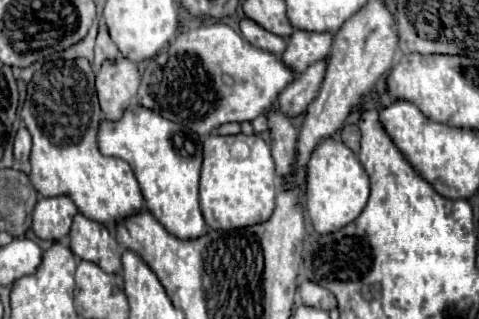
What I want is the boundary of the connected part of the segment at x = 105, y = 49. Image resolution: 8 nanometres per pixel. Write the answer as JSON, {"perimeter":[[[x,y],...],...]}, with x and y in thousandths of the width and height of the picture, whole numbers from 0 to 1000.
{"perimeter":[[[213,75],[213,82],[209,82],[209,100],[205,100],[205,125],[200,125],[196,219],[205,219],[205,213],[213,207],[213,194],[221,194],[221,188],[246,188],[246,182],[255,182],[255,176],[251,176],[251,163],[246,163],[246,150],[238,144],[238,132],[230,125],[221,82]]]}

